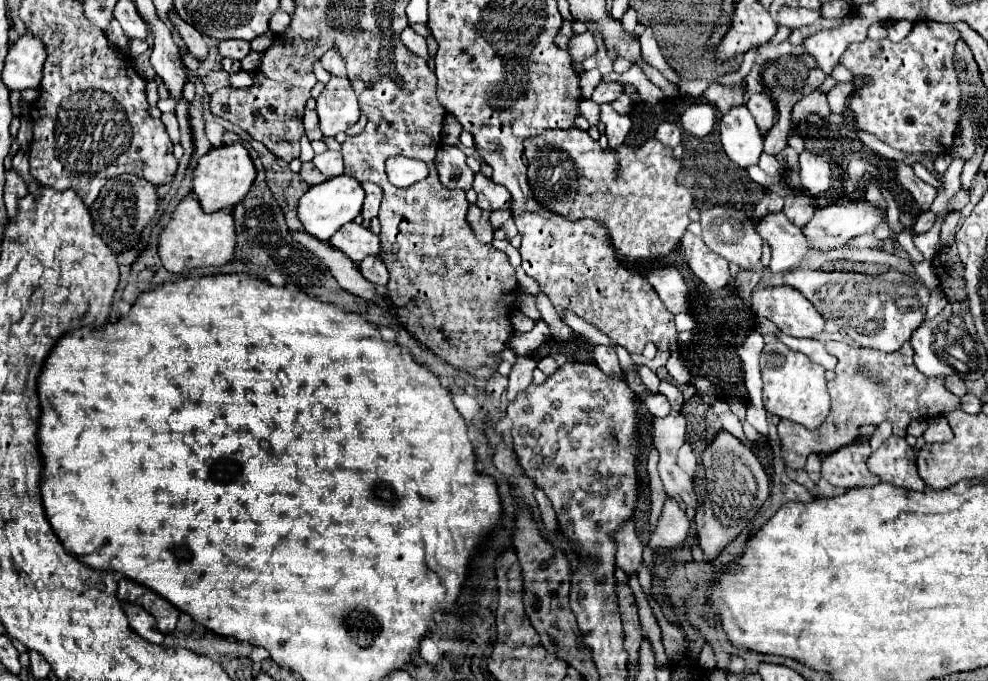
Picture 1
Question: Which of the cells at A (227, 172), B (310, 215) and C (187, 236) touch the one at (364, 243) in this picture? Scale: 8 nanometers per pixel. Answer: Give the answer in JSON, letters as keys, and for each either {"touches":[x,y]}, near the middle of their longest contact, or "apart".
{"A":"apart","B":{"touches":[338,229]},"C":"apart"}

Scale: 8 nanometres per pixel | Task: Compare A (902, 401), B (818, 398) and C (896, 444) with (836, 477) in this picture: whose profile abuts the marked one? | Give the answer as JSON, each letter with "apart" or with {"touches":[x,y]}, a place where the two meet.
{"A":{"touches":[841,447]},"B":"apart","C":{"touches":[869,469]}}

